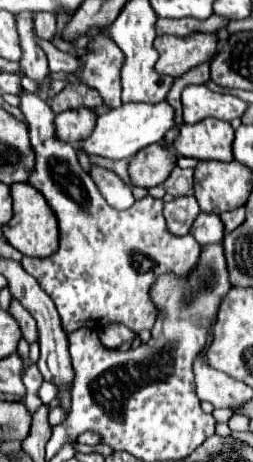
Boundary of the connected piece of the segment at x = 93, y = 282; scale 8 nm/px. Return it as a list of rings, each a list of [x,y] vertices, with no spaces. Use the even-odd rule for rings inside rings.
[[[22,90],[20,110],[26,116],[30,142],[36,152],[30,184],[50,202],[60,226],[58,252],[48,258],[22,258],[24,270],[50,294],[68,334],[82,326],[104,328],[110,322],[120,322],[134,332],[152,330],[160,314],[150,296],[154,282],[162,274],[188,278],[198,266],[202,246],[192,234],[174,236],[168,232],[162,214],[164,200],[144,196],[128,210],[114,210],[78,164],[74,146],[56,136],[56,114],[52,108],[36,94]]]

